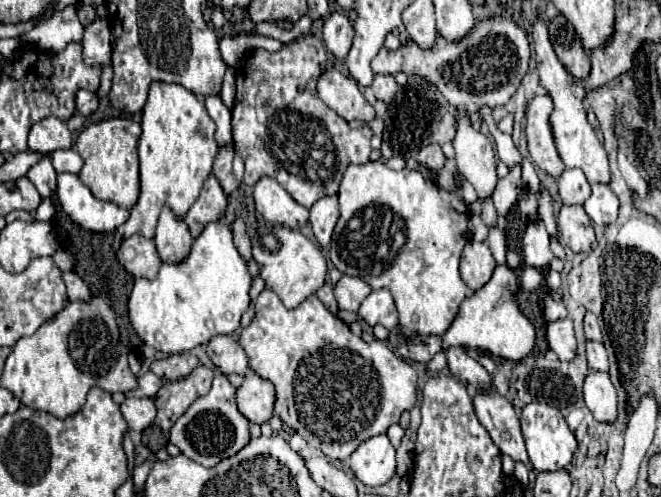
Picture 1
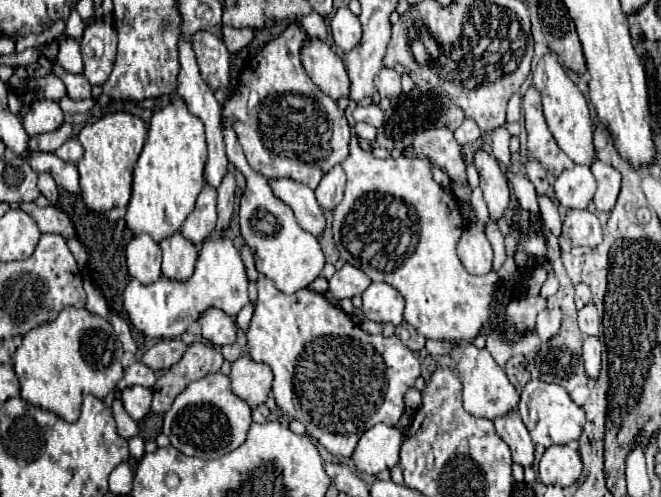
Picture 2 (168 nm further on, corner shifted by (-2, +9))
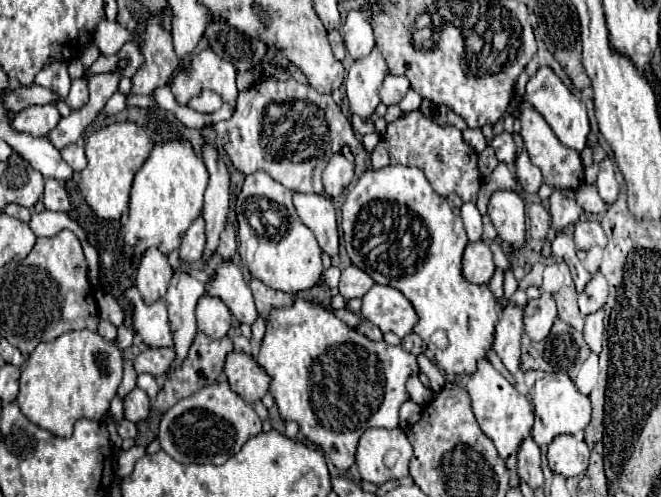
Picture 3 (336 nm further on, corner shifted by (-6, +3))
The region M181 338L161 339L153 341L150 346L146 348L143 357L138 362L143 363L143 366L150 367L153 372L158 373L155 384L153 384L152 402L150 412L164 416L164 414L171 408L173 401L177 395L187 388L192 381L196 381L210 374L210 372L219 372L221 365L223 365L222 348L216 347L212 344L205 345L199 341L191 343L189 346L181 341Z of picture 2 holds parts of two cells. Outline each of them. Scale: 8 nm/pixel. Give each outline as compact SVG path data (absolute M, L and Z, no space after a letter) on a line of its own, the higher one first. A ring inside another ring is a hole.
M168 338L153 341L151 343L153 347L151 349L150 346L147 347L138 362L150 367L153 372L158 374L167 371L167 368L179 362L187 350L188 345L181 340L181 338Z
M199 341L191 343L185 354L179 362L167 368L167 371L159 373L157 375L155 384L153 384L152 391L152 402L150 412L164 416L164 414L171 408L173 401L175 401L177 395L187 388L192 381L196 381L210 374L210 372L219 372L221 365L223 365L223 354L222 348L216 347L212 344L205 345Z

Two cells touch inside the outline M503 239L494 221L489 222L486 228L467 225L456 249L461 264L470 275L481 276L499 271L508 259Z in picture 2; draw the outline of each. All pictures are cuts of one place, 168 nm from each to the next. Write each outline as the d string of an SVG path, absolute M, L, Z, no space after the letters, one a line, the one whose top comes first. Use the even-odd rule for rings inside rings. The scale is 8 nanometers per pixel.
M494 221L489 222L484 230L485 236L487 236L488 239L488 243L491 245L494 252L492 271L496 272L499 271L500 267L502 267L503 263L505 263L505 260L508 259L508 256L505 252L506 249L503 240L504 238L501 234L499 226L497 226L497 223Z
M467 225L456 250L461 264L470 275L481 276L492 272L494 252L485 236L484 228Z

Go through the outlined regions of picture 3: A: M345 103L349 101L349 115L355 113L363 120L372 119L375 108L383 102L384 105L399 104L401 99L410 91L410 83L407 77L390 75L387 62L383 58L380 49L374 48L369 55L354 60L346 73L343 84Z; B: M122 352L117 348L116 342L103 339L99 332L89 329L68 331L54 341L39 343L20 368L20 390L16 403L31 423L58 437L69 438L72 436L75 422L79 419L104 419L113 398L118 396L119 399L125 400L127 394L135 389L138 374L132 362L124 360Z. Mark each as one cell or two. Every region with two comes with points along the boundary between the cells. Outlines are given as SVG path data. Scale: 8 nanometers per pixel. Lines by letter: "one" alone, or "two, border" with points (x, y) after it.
A: two, border (388, 74), (384, 77), (377, 90), (380, 101)
B: two, border (124, 360), (122, 376), (115, 393), (116, 395)

